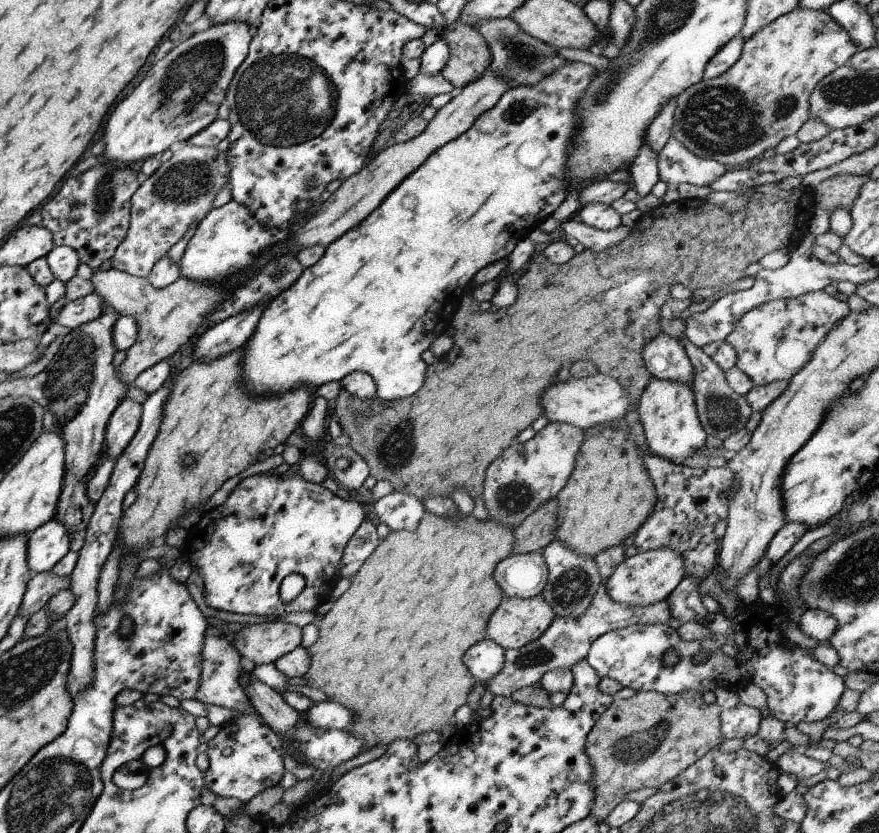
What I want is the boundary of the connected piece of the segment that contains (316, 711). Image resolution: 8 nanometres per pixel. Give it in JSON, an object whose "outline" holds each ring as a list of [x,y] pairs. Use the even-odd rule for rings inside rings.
{"outline":[[[323,701],[314,704],[310,710],[304,713],[304,720],[312,728],[324,728],[346,730],[354,722],[354,714],[336,702]]]}

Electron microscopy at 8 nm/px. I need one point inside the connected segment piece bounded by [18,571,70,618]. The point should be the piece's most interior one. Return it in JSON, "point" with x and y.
{"point":[42,587]}

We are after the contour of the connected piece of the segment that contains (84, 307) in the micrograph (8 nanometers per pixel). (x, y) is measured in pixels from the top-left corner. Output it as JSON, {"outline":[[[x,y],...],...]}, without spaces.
{"outline":[[[98,293],[87,294],[84,298],[79,298],[62,306],[58,312],[56,323],[72,329],[78,328],[82,324],[88,324],[88,322],[100,318],[104,303],[105,300]]]}

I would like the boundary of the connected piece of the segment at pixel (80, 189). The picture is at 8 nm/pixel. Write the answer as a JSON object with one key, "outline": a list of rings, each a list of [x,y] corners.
{"outline":[[[104,159],[102,164],[88,169],[80,176],[68,178],[62,184],[62,188],[56,192],[56,196],[52,196],[52,200],[48,200],[42,206],[41,225],[53,234],[53,245],[55,247],[66,245],[74,248],[81,262],[86,263],[93,271],[98,269],[105,260],[110,260],[120,243],[126,238],[129,229],[132,196],[141,185],[137,171],[136,166],[120,166],[114,160]]]}

